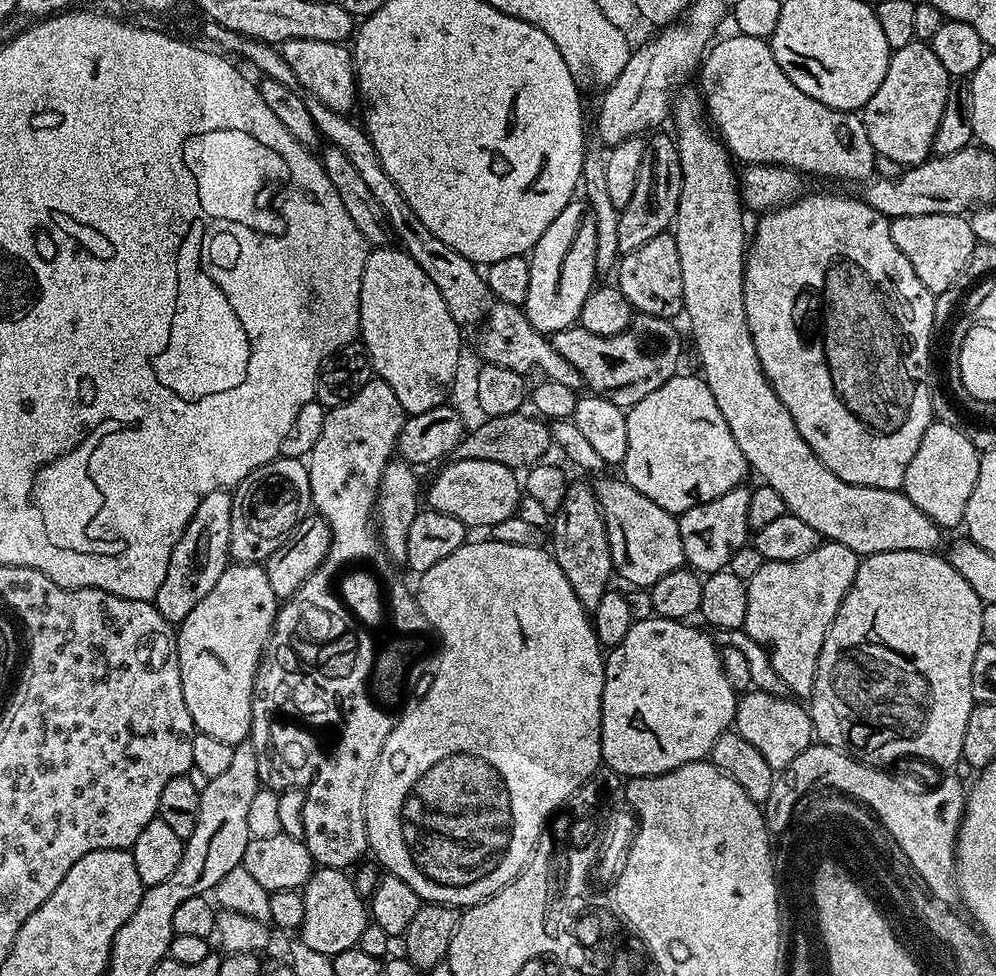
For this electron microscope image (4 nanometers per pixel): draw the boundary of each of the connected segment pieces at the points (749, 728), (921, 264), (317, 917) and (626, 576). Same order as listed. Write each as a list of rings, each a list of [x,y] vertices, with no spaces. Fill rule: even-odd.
[[[745,691],[736,702],[734,730],[742,738],[746,738],[746,742],[750,742],[750,746],[754,746],[754,750],[758,750],[758,754],[762,754],[762,758],[766,758],[766,762],[770,762],[774,770],[786,770],[790,762],[794,762],[794,758],[802,754],[802,750],[814,743],[812,717],[809,709],[800,704],[803,703],[788,696]]]
[[[914,214],[898,216],[891,221],[892,237],[898,250],[910,258],[914,274],[933,294],[946,291],[965,275],[971,256],[978,245],[972,229],[971,219],[967,215],[951,216],[950,214]]]
[[[317,867],[302,889],[304,909],[298,929],[299,943],[333,957],[359,945],[362,930],[370,923],[366,900],[356,889],[353,877],[342,868]]]
[[[623,478],[595,482],[594,491],[604,515],[612,567],[617,577],[620,575],[626,583],[648,590],[658,578],[666,578],[666,574],[685,567],[680,521],[673,513],[662,510],[658,502],[650,502],[646,494],[638,494]]]

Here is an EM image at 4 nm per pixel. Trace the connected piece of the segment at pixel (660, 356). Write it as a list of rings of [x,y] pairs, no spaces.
[[[633,315],[628,331],[617,336],[590,334],[590,330],[573,326],[551,333],[554,350],[578,370],[589,393],[614,402],[614,406],[630,409],[646,394],[654,394],[669,378],[677,375],[680,364],[680,332],[672,320],[657,316]]]

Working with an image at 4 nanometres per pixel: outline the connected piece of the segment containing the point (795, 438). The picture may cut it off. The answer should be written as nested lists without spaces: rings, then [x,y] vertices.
[[[689,90],[681,91],[679,95],[675,97],[670,113],[671,123],[676,123],[674,139],[680,151],[680,165],[682,166],[682,178],[684,179],[684,185],[680,191],[678,210],[676,211],[676,223],[674,225],[674,235],[678,242],[678,262],[682,262],[683,315],[685,317],[688,316],[688,324],[692,327],[692,340],[696,343],[696,356],[700,359],[701,370],[699,369],[699,371],[702,373],[702,379],[706,382],[706,386],[710,386],[710,394],[714,394],[714,402],[718,402],[718,410],[722,410],[722,418],[726,418],[726,426],[730,426],[730,434],[734,434],[734,442],[738,442],[738,450],[742,450],[749,469],[751,469],[755,475],[757,472],[757,474],[761,476],[759,479],[763,481],[763,483],[769,484],[769,486],[782,497],[782,502],[786,502],[786,506],[788,507],[787,515],[802,518],[802,522],[807,522],[810,526],[814,526],[814,530],[818,530],[818,534],[825,541],[846,546],[850,550],[854,550],[856,555],[861,558],[873,556],[874,554],[897,552],[898,550],[936,552],[937,549],[939,549],[940,535],[942,535],[940,525],[935,524],[930,518],[926,518],[926,514],[922,514],[922,510],[918,510],[918,506],[914,506],[914,502],[910,502],[910,498],[906,498],[903,491],[893,490],[891,488],[871,488],[870,486],[858,486],[850,482],[842,482],[842,478],[838,478],[838,474],[834,474],[830,471],[818,458],[818,454],[814,454],[814,450],[810,450],[810,446],[806,446],[802,434],[798,434],[798,426],[794,426],[794,418],[790,418],[790,410],[786,410],[786,406],[782,406],[782,398],[778,398],[778,394],[772,389],[771,382],[766,378],[766,374],[758,362],[758,350],[754,350],[754,338],[750,334],[750,326],[746,318],[746,302],[744,301],[744,262],[746,259],[744,216],[746,217],[746,209],[740,198],[738,168],[735,168],[737,165],[734,163],[734,157],[732,153],[725,148],[723,140],[721,140],[719,135],[706,123],[706,109],[701,93],[696,90],[693,90],[693,92],[688,91]]]

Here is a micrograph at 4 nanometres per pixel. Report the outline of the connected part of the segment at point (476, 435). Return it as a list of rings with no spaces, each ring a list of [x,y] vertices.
[[[521,410],[505,416],[489,416],[476,429],[465,431],[464,437],[458,442],[454,453],[457,460],[477,460],[478,462],[498,462],[513,470],[527,470],[534,464],[541,463],[553,447],[551,430],[539,415],[527,416]]]

